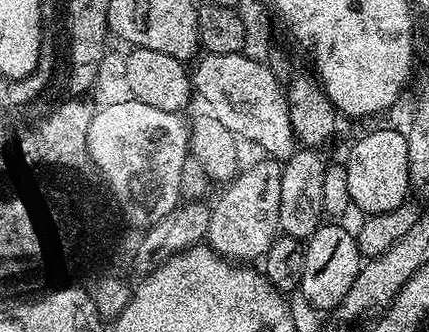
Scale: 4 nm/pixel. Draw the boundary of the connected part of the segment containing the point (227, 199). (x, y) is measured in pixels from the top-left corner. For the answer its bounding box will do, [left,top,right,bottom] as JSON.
[205,157,282,261]

